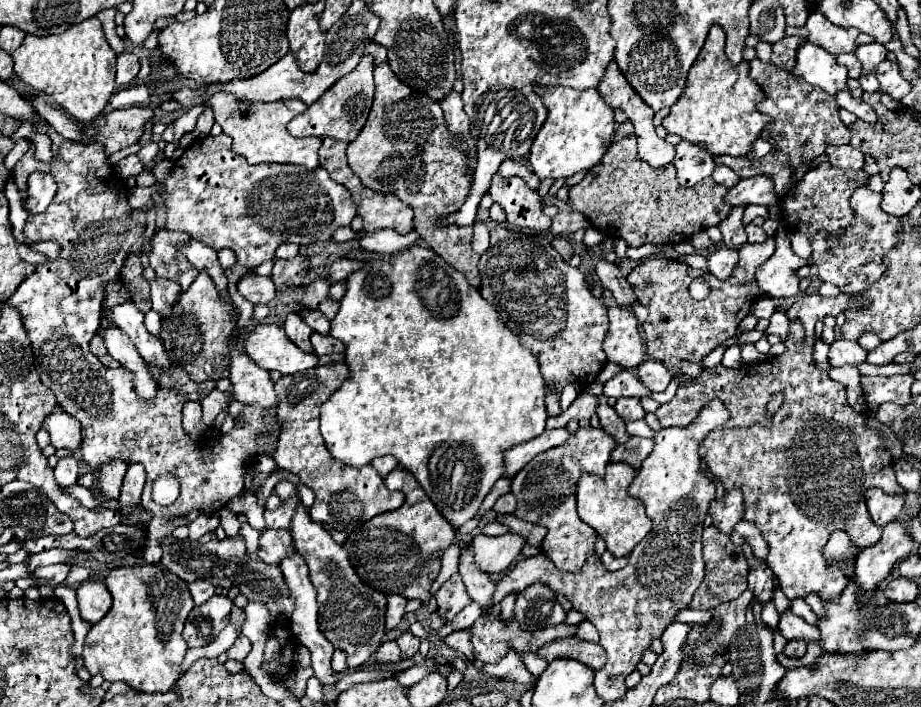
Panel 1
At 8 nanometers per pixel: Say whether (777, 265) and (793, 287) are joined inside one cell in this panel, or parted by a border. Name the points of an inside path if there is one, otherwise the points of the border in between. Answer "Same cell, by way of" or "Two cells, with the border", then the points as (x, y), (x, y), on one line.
Same cell, by way of (781, 281)

